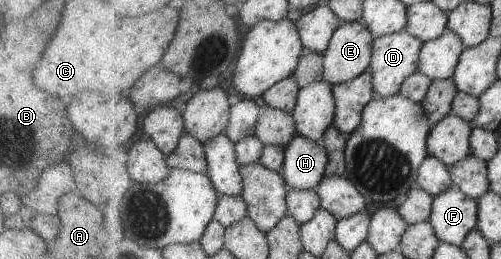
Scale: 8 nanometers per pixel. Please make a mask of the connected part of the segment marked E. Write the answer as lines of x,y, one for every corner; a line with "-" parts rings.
362,22
340,27
323,54
323,75
333,87
344,84
367,72
373,59
375,38

